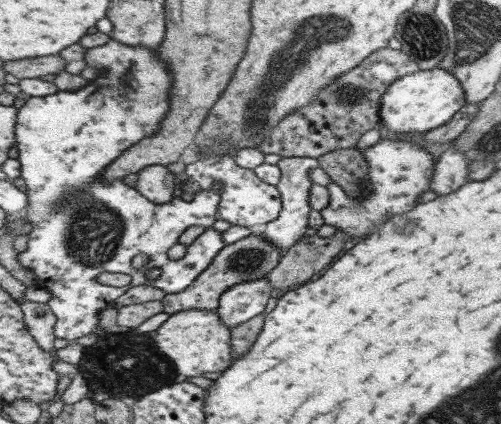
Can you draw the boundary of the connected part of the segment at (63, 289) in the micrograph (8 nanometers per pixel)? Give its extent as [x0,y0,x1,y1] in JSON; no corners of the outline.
[16,38,226,342]

